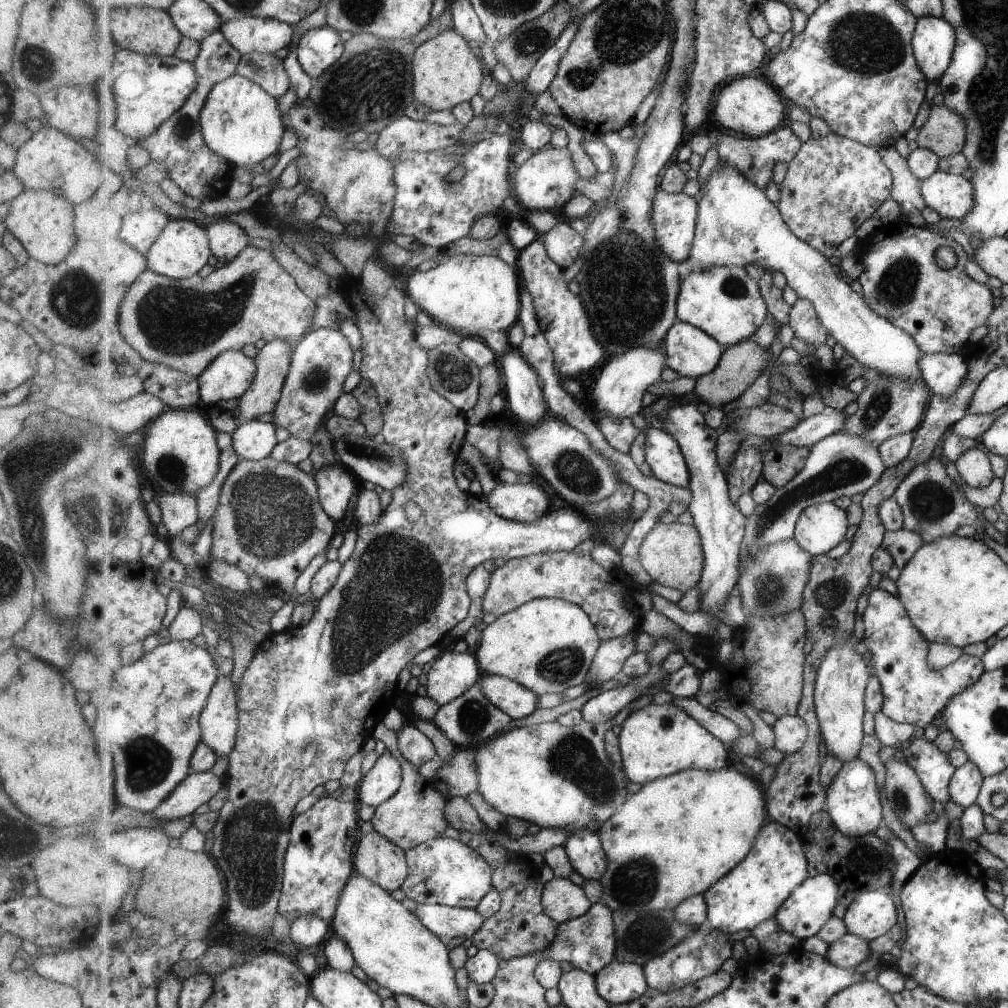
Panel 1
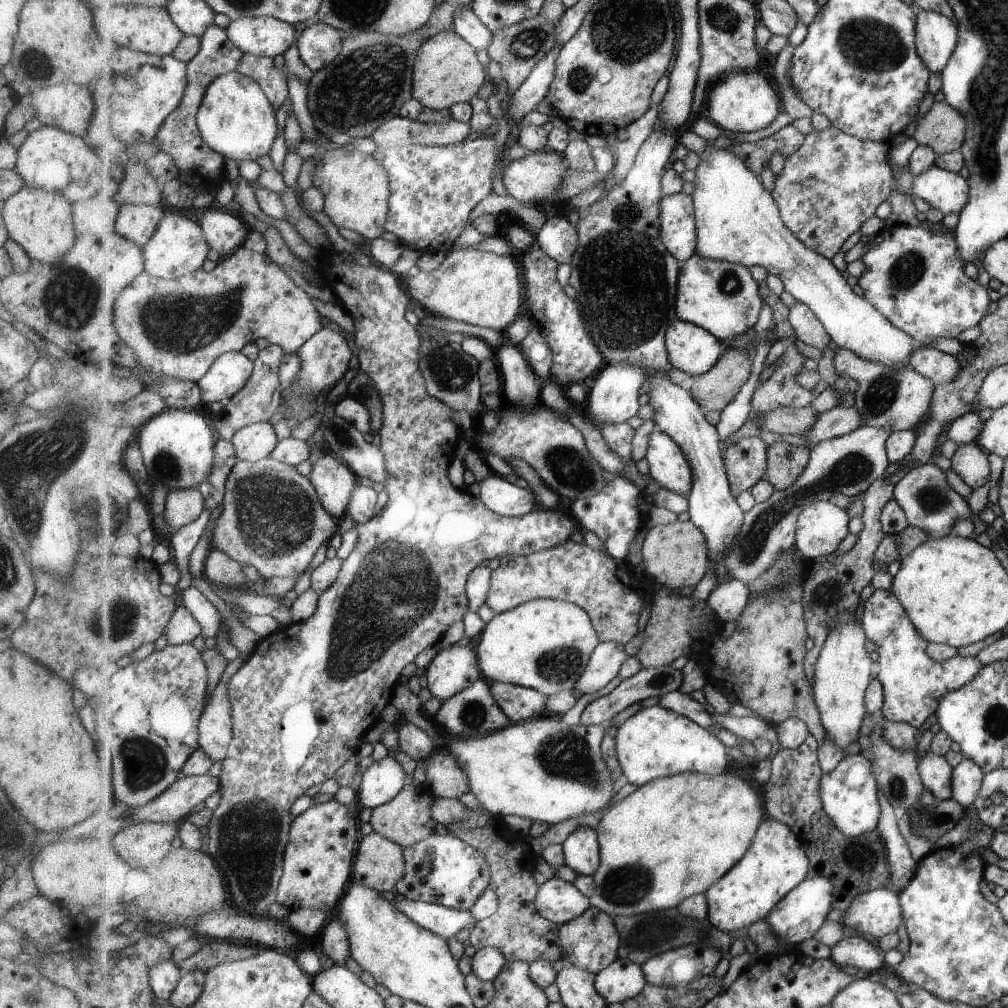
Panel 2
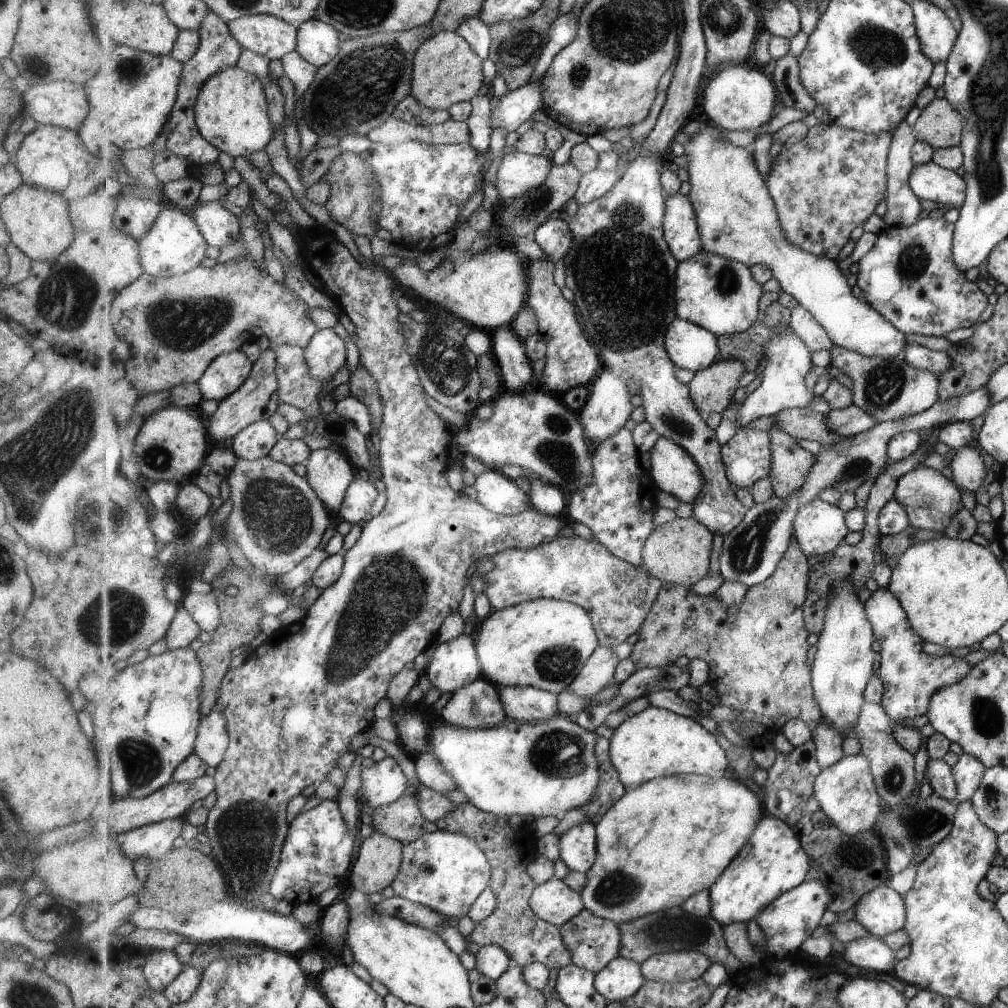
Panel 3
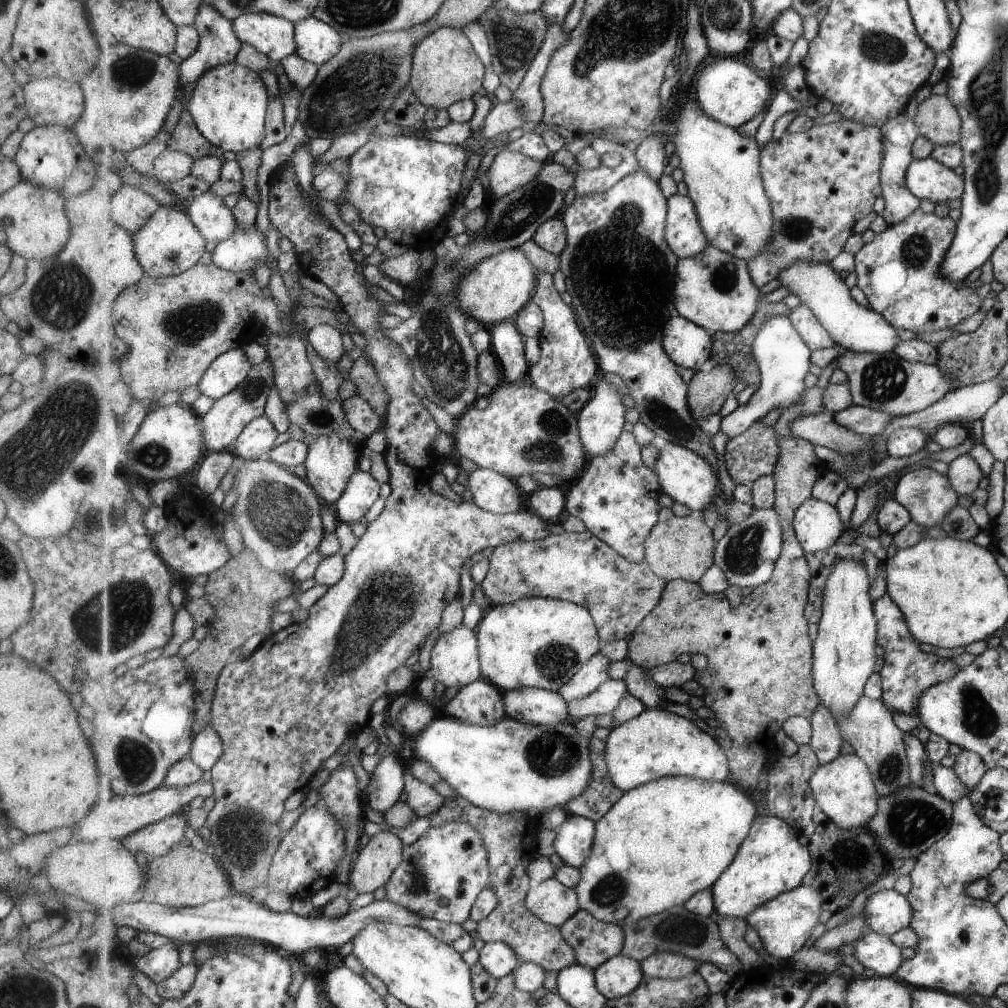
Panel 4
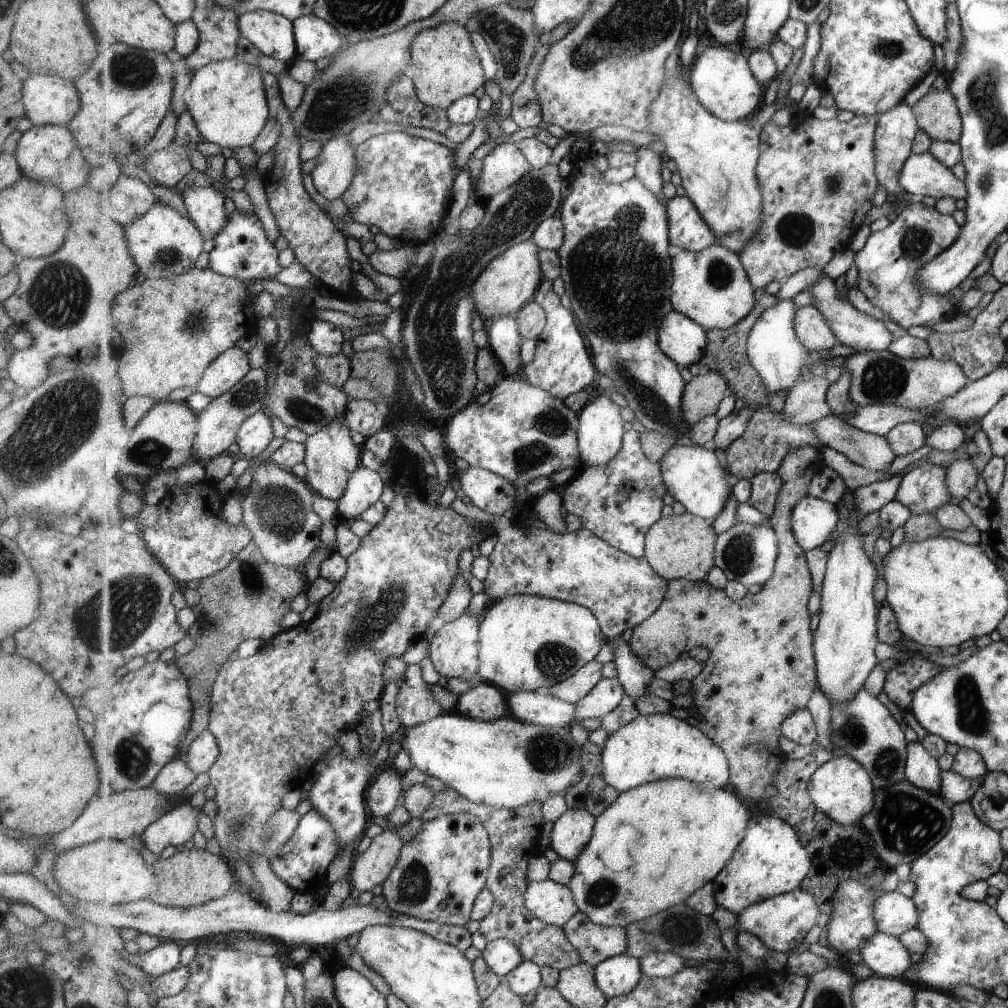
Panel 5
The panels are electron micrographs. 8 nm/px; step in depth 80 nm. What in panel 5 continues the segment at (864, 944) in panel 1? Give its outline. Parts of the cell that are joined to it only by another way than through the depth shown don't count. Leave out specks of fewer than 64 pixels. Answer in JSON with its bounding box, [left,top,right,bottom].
[860,931,912,979]

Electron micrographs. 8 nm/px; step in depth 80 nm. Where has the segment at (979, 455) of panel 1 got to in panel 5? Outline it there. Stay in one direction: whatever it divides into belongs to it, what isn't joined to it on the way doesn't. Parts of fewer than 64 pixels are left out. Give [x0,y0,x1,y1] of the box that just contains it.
[944,457,978,499]

